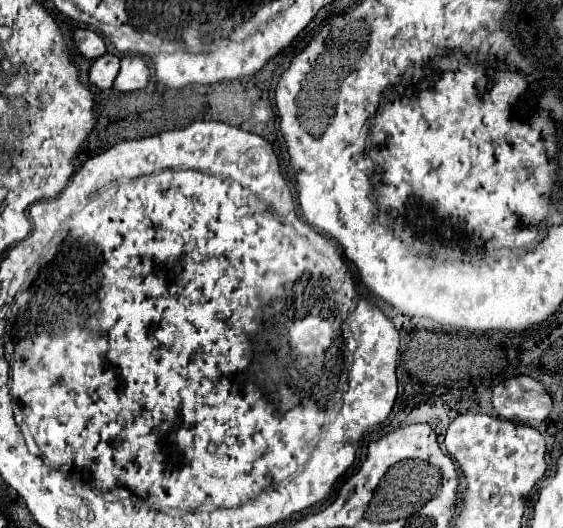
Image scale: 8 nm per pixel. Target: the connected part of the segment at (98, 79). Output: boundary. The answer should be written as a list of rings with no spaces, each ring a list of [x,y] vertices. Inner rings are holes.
[[[104,54],[94,60],[90,68],[90,82],[102,90],[112,88],[118,70],[120,70],[120,58],[116,54]]]

